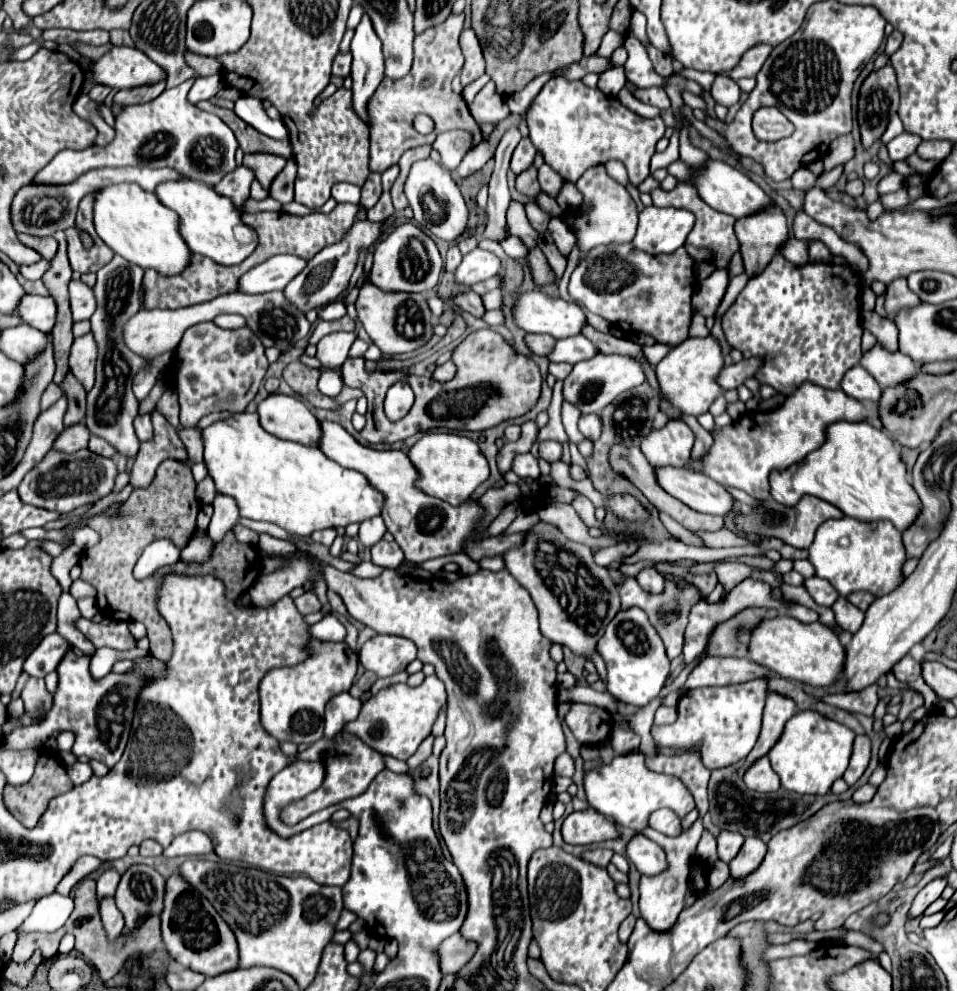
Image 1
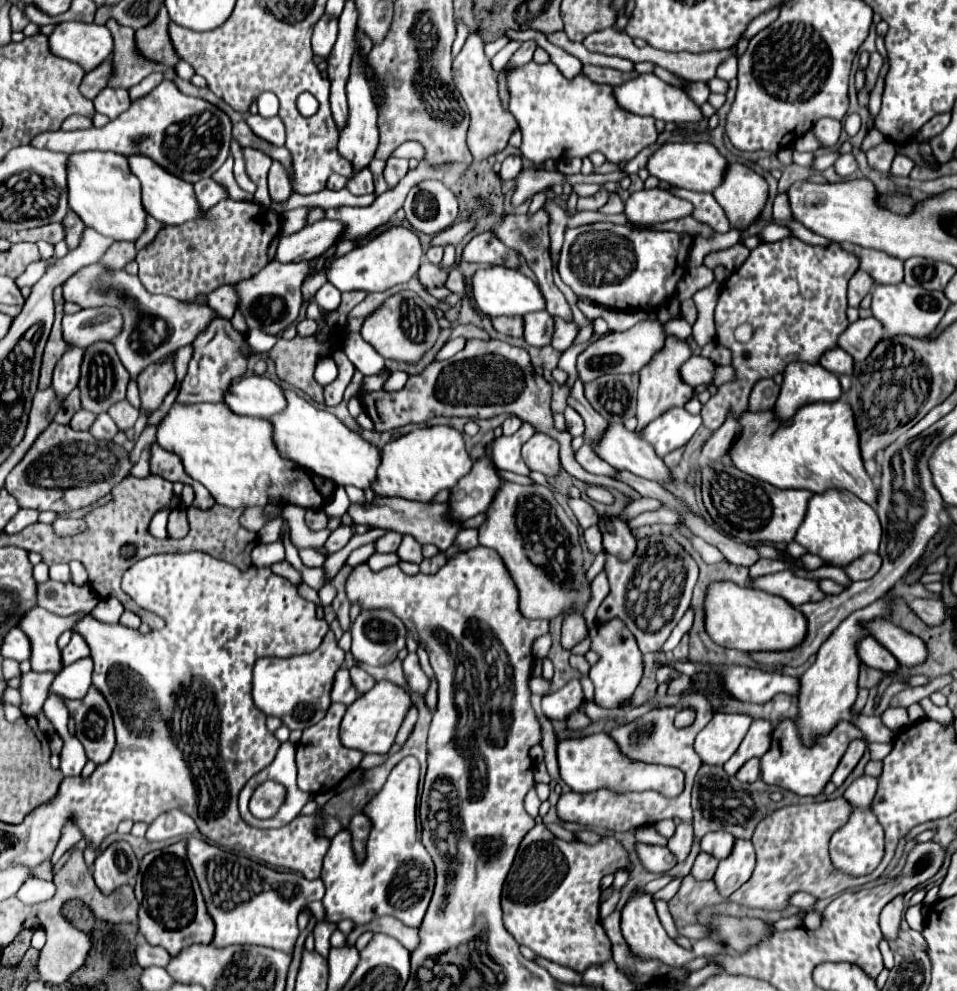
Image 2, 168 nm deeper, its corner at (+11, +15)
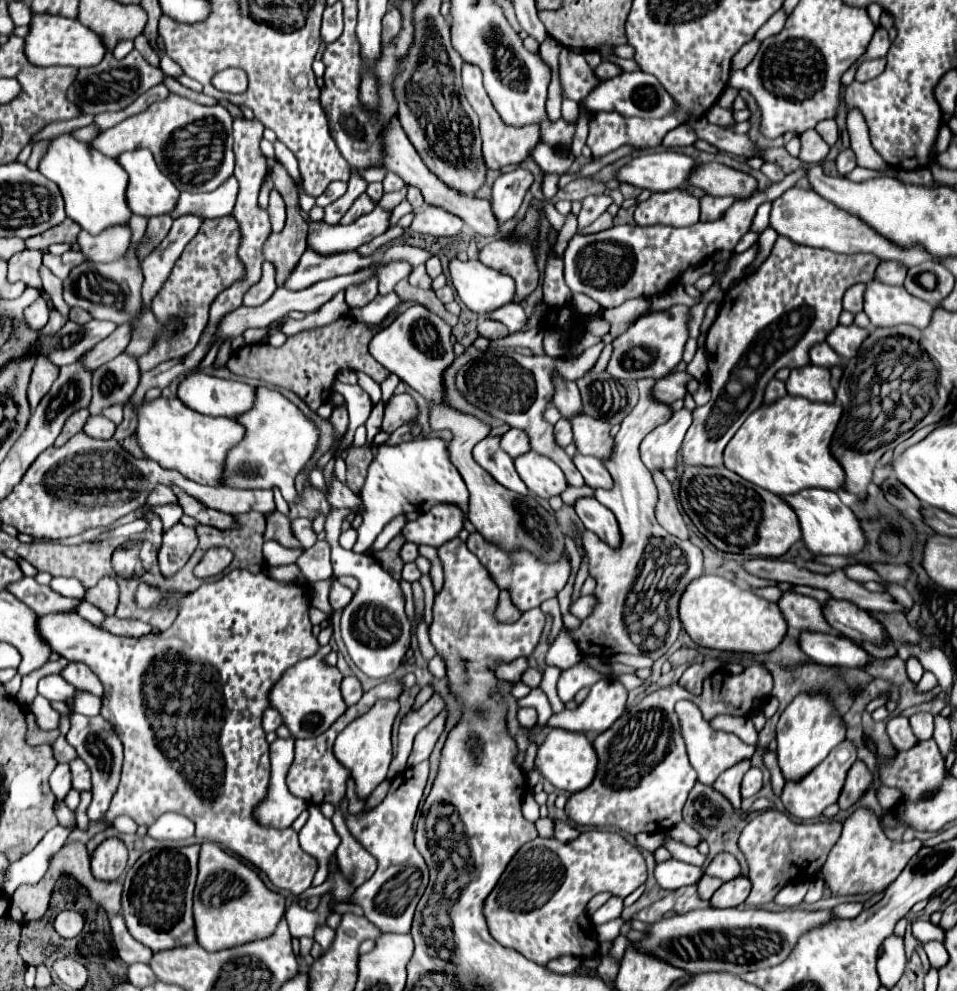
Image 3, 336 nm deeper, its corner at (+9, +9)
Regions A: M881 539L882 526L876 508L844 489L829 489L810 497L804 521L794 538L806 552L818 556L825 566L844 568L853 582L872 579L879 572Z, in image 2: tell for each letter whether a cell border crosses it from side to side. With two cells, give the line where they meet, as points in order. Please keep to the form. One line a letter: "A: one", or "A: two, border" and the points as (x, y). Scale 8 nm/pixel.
A: two, border (877, 553), (865, 552), (843, 567)

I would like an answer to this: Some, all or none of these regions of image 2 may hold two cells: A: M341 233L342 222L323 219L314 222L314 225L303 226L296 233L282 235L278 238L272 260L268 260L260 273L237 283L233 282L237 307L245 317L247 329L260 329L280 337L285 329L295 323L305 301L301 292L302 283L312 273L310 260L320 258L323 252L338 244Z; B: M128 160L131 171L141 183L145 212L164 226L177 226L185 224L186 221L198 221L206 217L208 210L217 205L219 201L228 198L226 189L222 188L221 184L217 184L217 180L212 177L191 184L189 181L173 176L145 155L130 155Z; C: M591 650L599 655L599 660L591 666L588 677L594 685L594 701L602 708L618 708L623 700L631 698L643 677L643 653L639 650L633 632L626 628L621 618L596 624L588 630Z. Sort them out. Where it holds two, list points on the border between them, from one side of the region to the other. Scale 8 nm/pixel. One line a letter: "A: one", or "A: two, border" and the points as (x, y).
A: two, border (272, 260), (279, 260), (281, 262), (309, 260)
B: two, border (194, 184), (196, 200), (203, 209), (207, 210)
C: one

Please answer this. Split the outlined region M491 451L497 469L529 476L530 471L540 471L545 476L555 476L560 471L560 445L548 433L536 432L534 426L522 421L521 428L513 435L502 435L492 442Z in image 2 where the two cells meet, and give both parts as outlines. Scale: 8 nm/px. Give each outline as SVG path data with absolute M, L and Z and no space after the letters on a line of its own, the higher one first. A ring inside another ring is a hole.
M522 421L521 428L513 435L502 435L492 442L491 451L497 469L512 471L518 475L529 476L529 467L522 460L522 447L536 429L527 421Z
M535 432L522 447L522 460L530 471L555 476L560 471L560 445L548 433Z

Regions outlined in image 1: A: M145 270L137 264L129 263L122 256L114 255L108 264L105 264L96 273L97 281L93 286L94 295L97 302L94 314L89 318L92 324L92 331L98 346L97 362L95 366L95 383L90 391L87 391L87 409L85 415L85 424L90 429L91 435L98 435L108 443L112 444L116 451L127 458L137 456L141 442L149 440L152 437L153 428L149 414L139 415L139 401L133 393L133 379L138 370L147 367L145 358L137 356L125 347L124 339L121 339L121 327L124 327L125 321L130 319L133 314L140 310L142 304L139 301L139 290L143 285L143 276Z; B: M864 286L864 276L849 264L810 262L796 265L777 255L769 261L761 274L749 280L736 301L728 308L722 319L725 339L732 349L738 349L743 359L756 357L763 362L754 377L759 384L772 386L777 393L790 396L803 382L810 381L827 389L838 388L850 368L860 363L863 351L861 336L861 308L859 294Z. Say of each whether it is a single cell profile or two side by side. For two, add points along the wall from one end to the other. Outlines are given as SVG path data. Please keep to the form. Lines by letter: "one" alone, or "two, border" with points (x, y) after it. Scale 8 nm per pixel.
A: two, border (138, 414), (133, 419), (132, 427), (140, 443)
B: one

